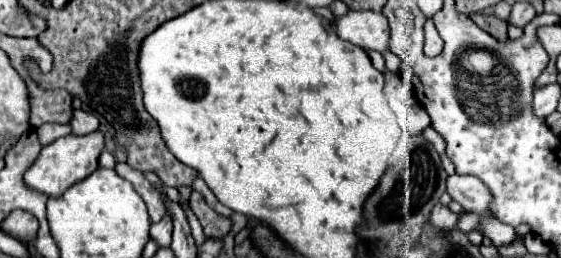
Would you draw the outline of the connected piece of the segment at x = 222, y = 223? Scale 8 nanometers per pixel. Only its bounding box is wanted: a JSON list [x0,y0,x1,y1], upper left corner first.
[191,191,231,237]

